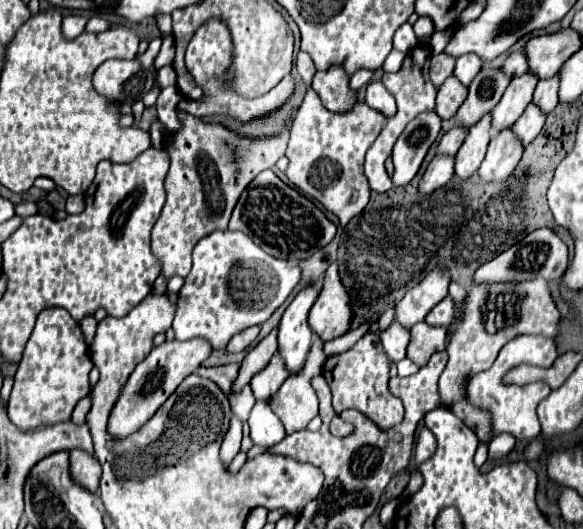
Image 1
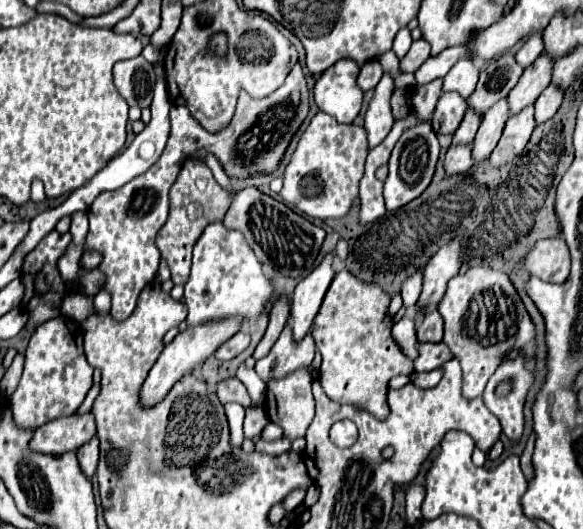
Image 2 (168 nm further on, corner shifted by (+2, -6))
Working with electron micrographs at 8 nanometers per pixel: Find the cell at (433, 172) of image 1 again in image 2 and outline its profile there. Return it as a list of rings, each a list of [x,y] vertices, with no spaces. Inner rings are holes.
[[[471,144],[467,146],[451,146],[445,154],[445,176],[455,176],[473,166],[471,162]]]

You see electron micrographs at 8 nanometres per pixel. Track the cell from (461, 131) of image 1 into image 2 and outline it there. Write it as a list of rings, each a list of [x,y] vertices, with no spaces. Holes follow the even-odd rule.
[[[469,108],[467,114],[465,114],[465,118],[463,118],[463,122],[455,130],[451,144],[471,144],[473,138],[475,138],[475,132],[479,128],[479,124],[481,124],[481,114],[477,114],[477,112],[473,112]]]

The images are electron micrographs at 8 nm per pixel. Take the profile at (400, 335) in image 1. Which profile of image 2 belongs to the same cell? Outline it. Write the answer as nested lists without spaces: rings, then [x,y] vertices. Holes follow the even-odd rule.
[[[403,316],[399,322],[393,324],[391,328],[391,336],[397,342],[397,346],[401,346],[401,352],[415,360],[417,358],[417,336],[415,336],[415,322],[409,316]]]

